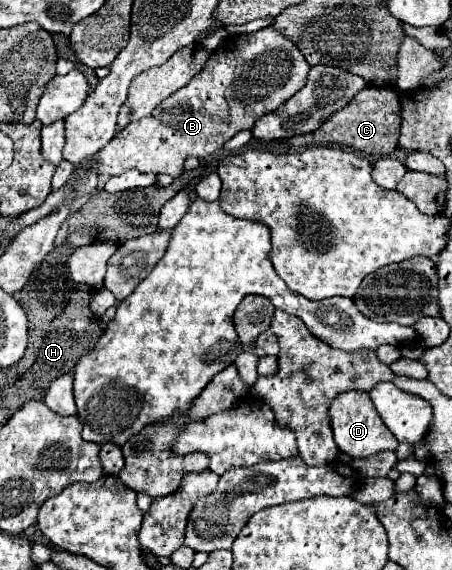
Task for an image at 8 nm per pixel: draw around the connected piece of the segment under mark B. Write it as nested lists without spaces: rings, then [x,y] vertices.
[[[273,27],[249,35],[231,35],[213,51],[201,73],[159,103],[151,115],[131,121],[101,149],[97,171],[121,175],[137,169],[151,175],[167,173],[179,177],[185,171],[187,157],[203,161],[221,149],[237,131],[251,129],[255,119],[291,99],[307,83],[309,69],[311,65],[301,51]]]

